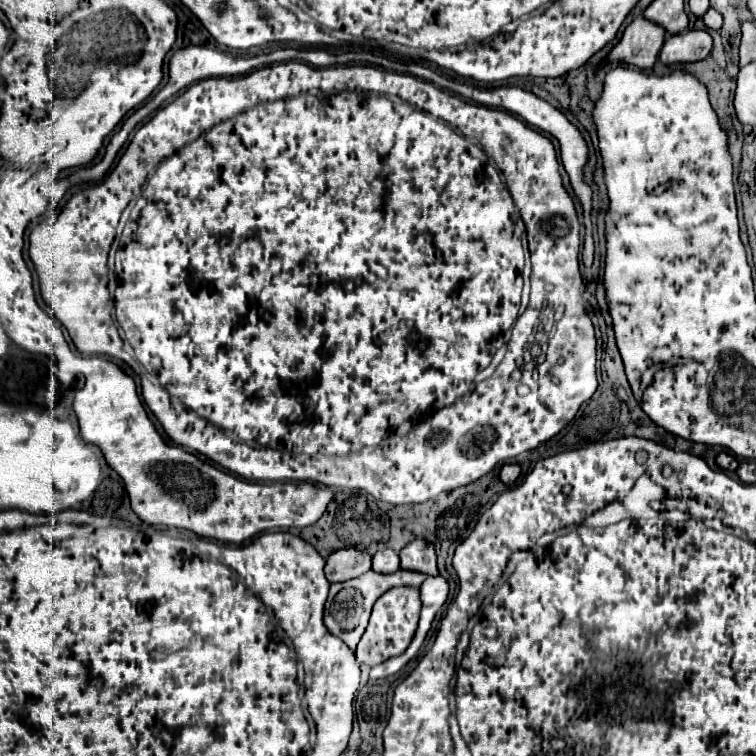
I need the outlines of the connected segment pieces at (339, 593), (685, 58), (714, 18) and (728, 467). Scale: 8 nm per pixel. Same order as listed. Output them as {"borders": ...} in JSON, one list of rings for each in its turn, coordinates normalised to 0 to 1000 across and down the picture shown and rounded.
{"borders":[[[[526,753],[524,758],[519,761],[503,761],[497,755],[487,755],[471,766],[463,766],[463,769],[455,769],[450,774],[439,774],[439,784],[434,787],[434,795],[431,795],[431,806],[429,806],[429,824],[434,829],[434,835],[444,843],[450,843],[463,858],[471,858],[484,827],[487,827],[487,816],[489,816],[489,808],[492,808],[492,800],[495,795],[513,779],[519,776],[526,776],[526,774],[545,774],[545,776],[556,776],[558,769],[563,766],[563,761],[556,761],[550,755],[534,755],[534,753]]],[[[902,41],[897,46],[881,46],[873,67],[878,86],[929,81],[942,67],[942,49],[934,41]]],[[[937,12],[937,17],[934,17],[929,25],[931,25],[931,33],[934,33],[937,38],[952,41],[952,36],[955,36],[955,20],[952,20],[950,15],[944,15],[944,12]]],[[[952,599],[950,604],[947,604],[947,612],[950,612],[950,618],[955,618],[958,623],[974,623],[974,618],[976,618],[976,607],[971,604],[971,602],[966,602],[966,599]]]]}

